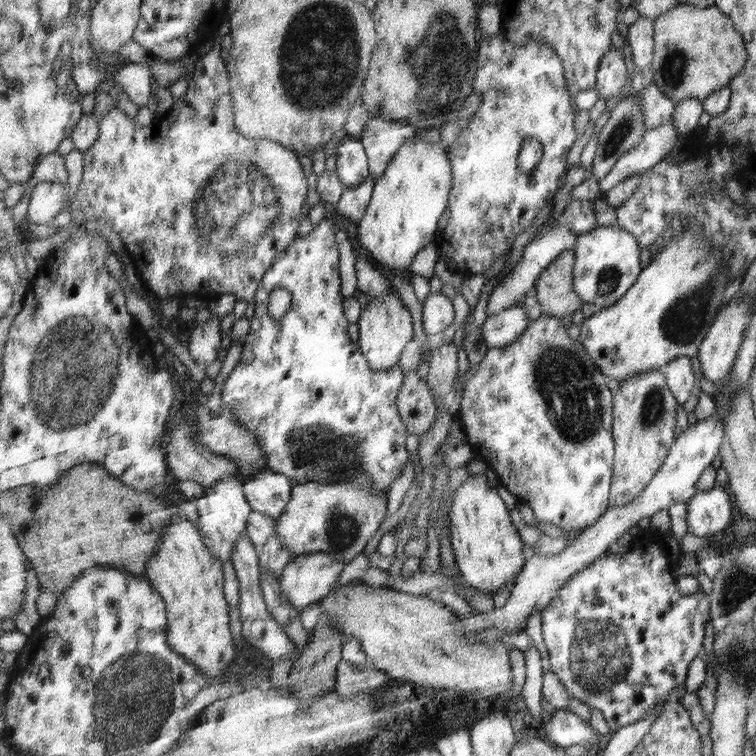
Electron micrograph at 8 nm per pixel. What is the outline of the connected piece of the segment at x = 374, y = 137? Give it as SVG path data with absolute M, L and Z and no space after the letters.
M381 116L367 121L360 141L366 148L370 176L375 182L385 174L403 145L412 142L418 135L419 132L405 121L387 120Z

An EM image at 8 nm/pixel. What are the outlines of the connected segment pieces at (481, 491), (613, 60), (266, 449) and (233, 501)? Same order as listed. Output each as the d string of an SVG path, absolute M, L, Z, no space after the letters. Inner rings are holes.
M484 475L480 477L467 477L457 489L452 501L450 523L450 542L454 553L455 564L460 569L459 575L479 592L495 595L516 578L528 561L524 551L525 541L519 536L515 524L511 522L511 514L503 498L497 494L495 487L491 487L489 480Z
M612 47L600 64L596 86L598 95L608 104L613 105L621 96L623 86L627 84L627 74L629 68L625 64L623 51Z
M324 219L319 224L313 226L312 231L303 237L299 237L289 247L286 248L264 274L260 288L255 294L255 310L253 318L250 320L250 330L244 338L244 351L241 362L226 380L222 389L221 400L225 411L231 409L239 420L240 424L246 425L249 432L255 432L255 437L259 437L259 445L262 448L267 468L274 470L277 474L286 474L292 479L294 484L305 484L308 480L317 480L323 484L328 482L341 482L341 480L358 480L360 484L372 484L374 490L389 494L392 484L403 476L406 466L411 461L411 452L407 448L407 438L410 434L406 421L403 420L402 412L399 410L398 396L401 392L406 372L398 364L389 370L375 370L370 368L370 361L363 354L359 341L353 342L347 328L349 322L343 312L342 276L340 275L340 246L335 238L334 228L331 221ZM283 288L293 294L293 305L291 310L281 319L275 320L268 313L269 298L273 290Z
M230 476L220 480L213 488L207 488L205 496L194 499L203 540L221 562L230 560L238 540L247 535L247 521L254 509L251 508L250 500L247 500L244 484L236 476Z

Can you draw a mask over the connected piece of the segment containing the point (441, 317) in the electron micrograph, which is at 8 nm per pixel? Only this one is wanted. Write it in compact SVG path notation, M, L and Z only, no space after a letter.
M428 294L423 303L422 322L428 335L447 330L455 320L453 302L443 294Z

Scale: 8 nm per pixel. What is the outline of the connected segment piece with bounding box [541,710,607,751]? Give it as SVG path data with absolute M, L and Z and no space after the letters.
M569 710L557 711L551 715L550 721L541 724L541 727L552 744L564 749L577 744L591 744L592 751L595 751L607 740L594 731L591 722L585 724L577 714Z

